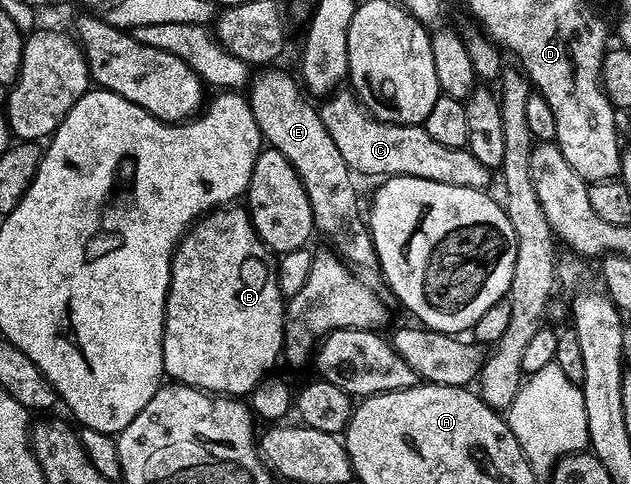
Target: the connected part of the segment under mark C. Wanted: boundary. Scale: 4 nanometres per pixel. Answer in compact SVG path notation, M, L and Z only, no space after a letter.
M340 88L332 92L319 109L323 125L330 133L330 138L334 139L335 146L341 151L342 158L345 159L349 169L357 175L380 176L413 176L414 178L426 178L430 182L446 182L450 186L466 186L467 188L487 189L491 182L493 173L474 154L470 154L467 148L451 148L442 146L426 134L426 130L418 124L387 124L381 120L376 120L365 110L364 105L357 99L355 93L348 88Z

